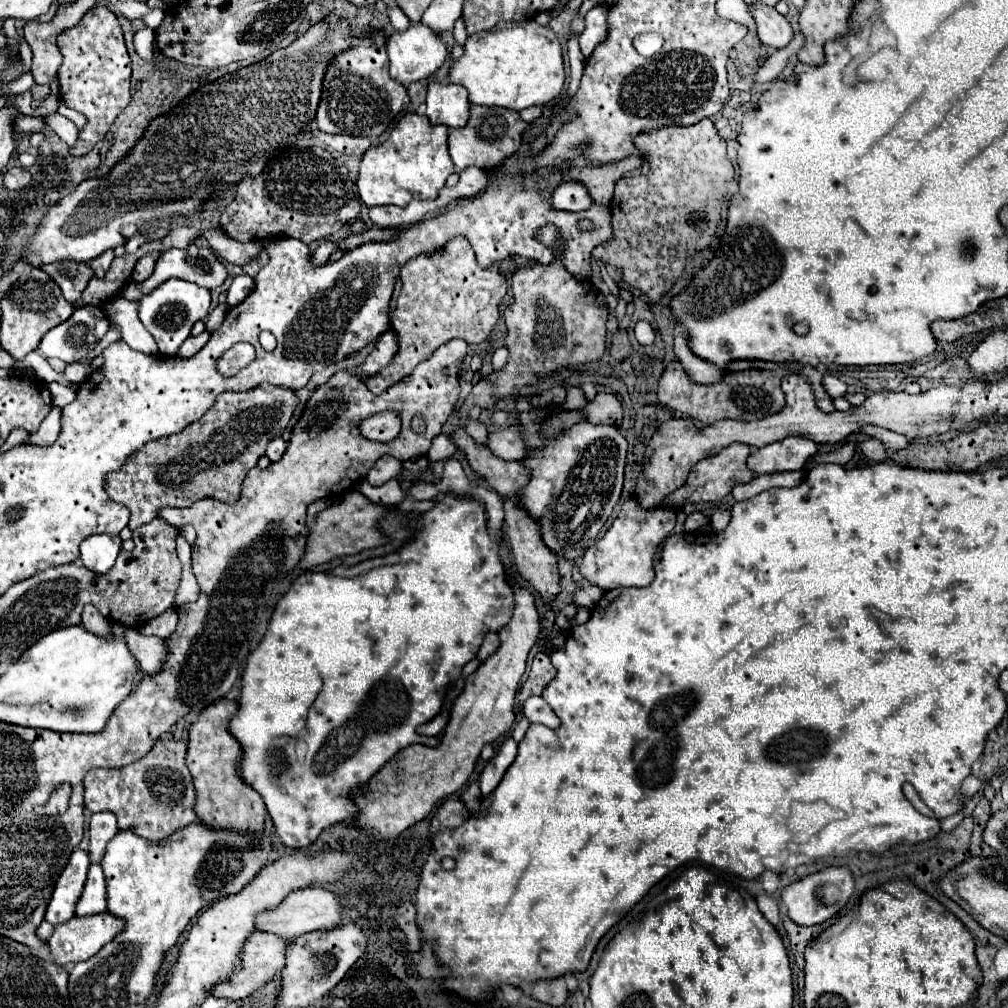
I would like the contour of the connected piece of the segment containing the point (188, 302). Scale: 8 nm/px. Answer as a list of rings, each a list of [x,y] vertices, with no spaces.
[[[169,278],[159,288],[151,290],[149,294],[143,294],[139,298],[139,320],[143,326],[153,334],[159,352],[167,356],[175,356],[179,346],[187,340],[193,324],[207,316],[209,308],[209,290],[203,286],[197,286],[193,282],[185,282],[179,278]]]

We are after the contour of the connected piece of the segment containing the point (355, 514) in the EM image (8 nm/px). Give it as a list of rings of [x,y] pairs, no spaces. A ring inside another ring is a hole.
[[[351,490],[341,504],[333,504],[315,516],[315,522],[311,524],[311,528],[307,532],[305,554],[301,556],[297,568],[307,572],[307,570],[327,564],[335,558],[345,558],[349,554],[359,554],[361,550],[385,544],[387,538],[377,530],[377,522],[383,516],[383,512],[385,512],[383,506],[373,504],[363,494]]]

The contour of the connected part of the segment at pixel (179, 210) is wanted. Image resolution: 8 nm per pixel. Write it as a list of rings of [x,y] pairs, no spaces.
[[[329,16],[289,48],[205,84],[175,110],[155,118],[137,148],[109,176],[85,180],[55,204],[21,258],[31,266],[55,260],[87,262],[123,244],[121,226],[147,226],[159,216],[193,214],[211,192],[237,184],[247,174],[255,176],[271,160],[271,152],[309,132],[321,98],[323,72],[331,56],[353,46],[353,40],[347,20]]]

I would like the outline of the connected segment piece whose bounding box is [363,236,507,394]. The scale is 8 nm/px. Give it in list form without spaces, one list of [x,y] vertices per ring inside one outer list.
[[[465,236],[451,238],[443,248],[439,248],[437,252],[433,252],[429,256],[423,254],[423,256],[411,258],[401,268],[401,282],[403,282],[403,286],[401,286],[401,294],[397,298],[397,308],[391,314],[391,328],[399,336],[399,350],[397,350],[395,358],[389,362],[389,366],[385,366],[375,376],[363,378],[365,386],[375,394],[383,392],[385,388],[389,388],[389,386],[397,384],[399,380],[403,380],[405,376],[409,376],[419,362],[427,360],[441,344],[449,342],[451,338],[463,338],[465,342],[483,342],[499,320],[499,300],[507,292],[507,282],[505,282],[499,266],[493,264],[491,268],[481,268],[477,264],[475,252]]]

